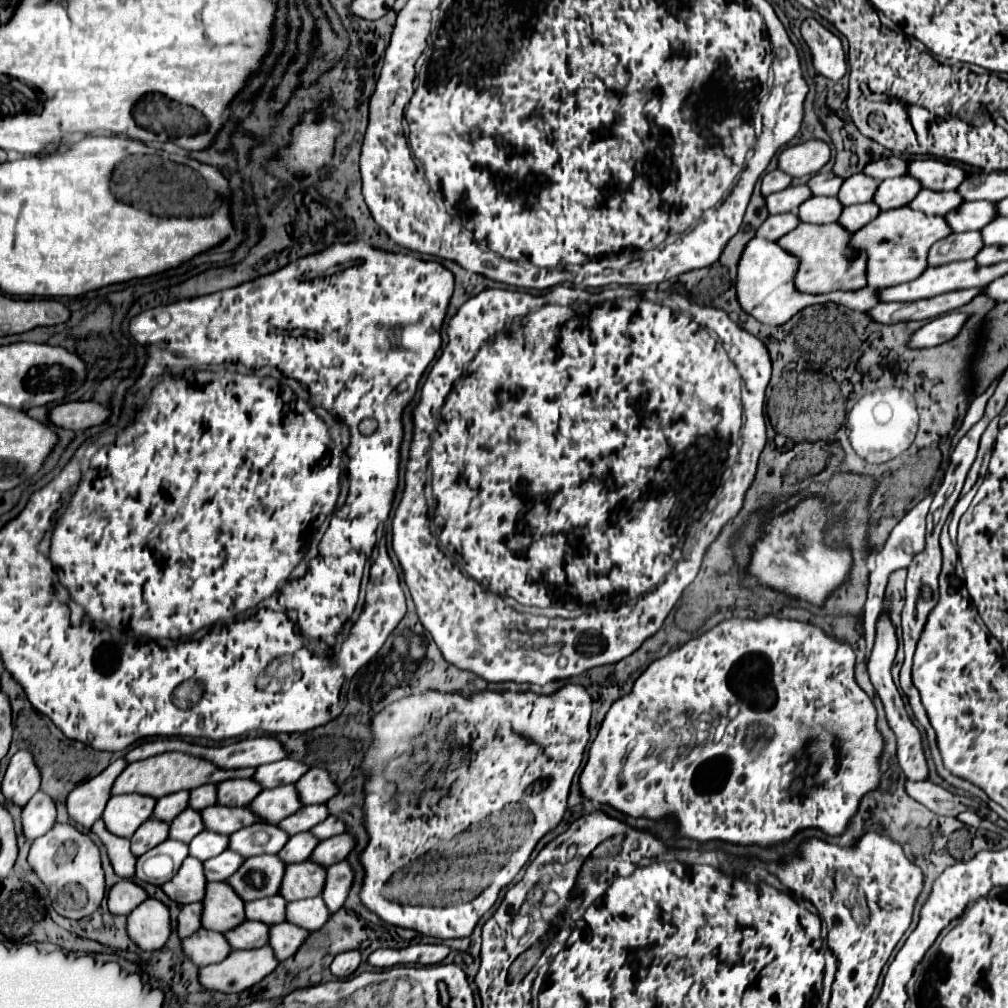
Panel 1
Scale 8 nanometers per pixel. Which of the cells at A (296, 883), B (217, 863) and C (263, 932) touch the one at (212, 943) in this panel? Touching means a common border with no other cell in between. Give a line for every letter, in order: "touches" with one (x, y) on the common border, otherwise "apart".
A: apart
B: apart
C: touches (228, 941)

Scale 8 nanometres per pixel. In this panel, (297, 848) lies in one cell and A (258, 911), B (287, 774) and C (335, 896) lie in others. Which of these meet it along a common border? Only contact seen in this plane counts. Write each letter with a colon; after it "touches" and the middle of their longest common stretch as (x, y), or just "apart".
A: apart
B: apart
C: apart

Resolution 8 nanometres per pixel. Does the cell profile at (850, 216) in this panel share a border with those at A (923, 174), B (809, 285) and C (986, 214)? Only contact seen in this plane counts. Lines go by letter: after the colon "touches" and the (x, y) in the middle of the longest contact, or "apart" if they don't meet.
A: apart
B: touches (844, 227)
C: apart

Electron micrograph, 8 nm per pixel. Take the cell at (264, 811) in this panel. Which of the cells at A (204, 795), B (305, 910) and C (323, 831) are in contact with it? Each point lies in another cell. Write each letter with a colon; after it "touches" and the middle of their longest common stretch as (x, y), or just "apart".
A: apart
B: apart
C: apart

